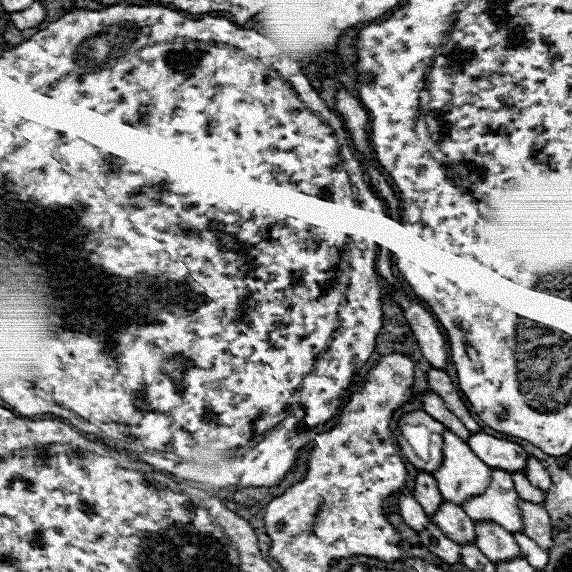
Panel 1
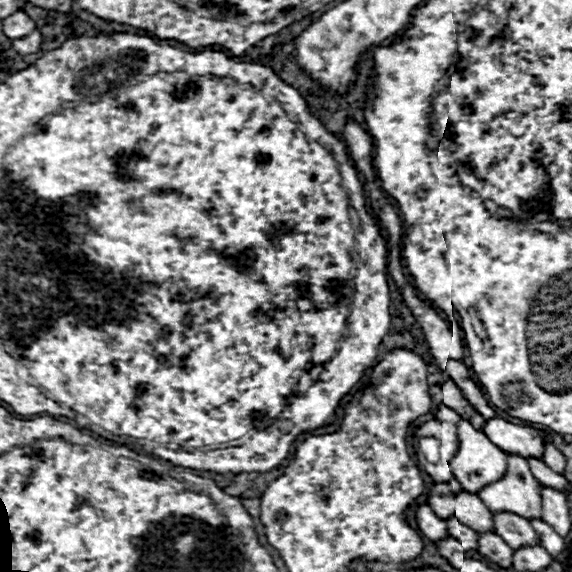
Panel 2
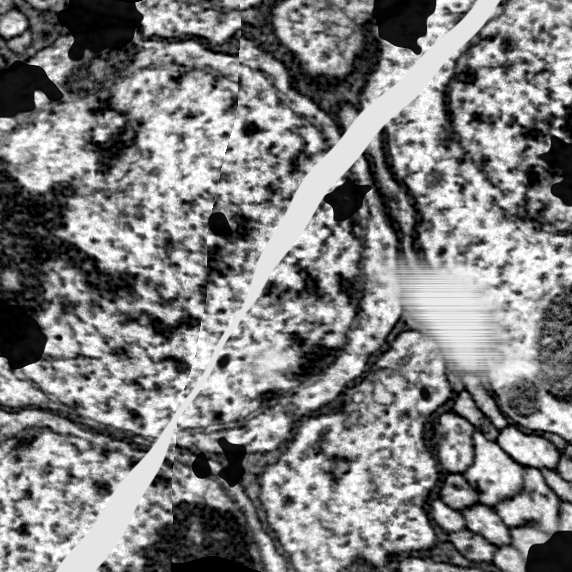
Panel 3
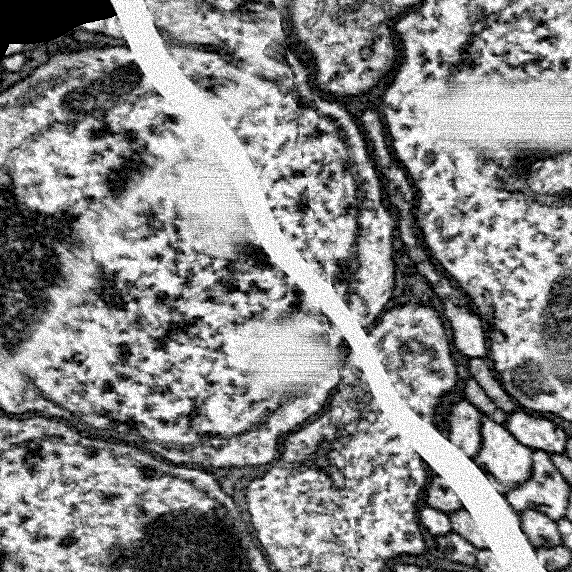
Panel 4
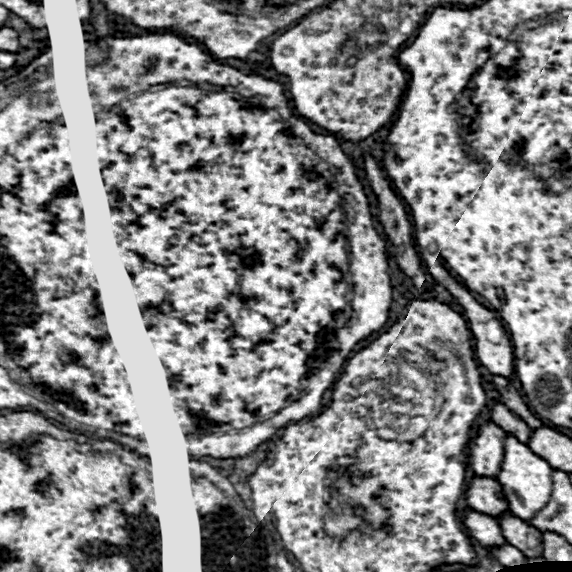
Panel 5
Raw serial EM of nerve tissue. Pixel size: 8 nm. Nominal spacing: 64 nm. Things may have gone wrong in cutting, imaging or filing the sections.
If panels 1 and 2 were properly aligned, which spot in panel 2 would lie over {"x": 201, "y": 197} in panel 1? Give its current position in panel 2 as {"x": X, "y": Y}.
{"x": 211, "y": 203}

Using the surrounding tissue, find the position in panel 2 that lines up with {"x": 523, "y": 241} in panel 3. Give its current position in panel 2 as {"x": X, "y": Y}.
{"x": 507, "y": 230}

